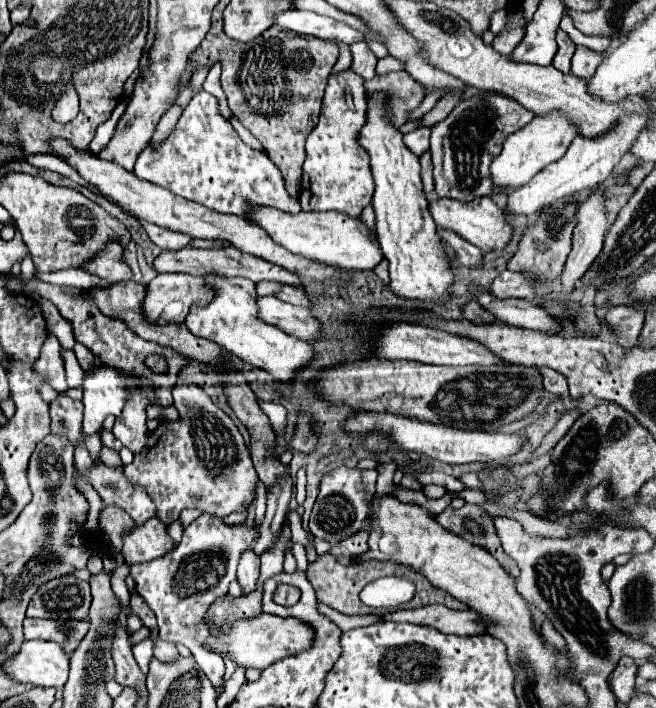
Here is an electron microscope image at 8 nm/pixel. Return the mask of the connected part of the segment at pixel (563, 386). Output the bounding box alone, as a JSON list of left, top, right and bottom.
[540,368,568,396]

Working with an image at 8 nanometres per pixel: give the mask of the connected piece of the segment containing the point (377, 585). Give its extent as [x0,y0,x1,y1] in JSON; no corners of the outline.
[359,576,415,608]

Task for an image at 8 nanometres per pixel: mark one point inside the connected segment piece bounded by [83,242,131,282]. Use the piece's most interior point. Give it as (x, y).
(109, 264)

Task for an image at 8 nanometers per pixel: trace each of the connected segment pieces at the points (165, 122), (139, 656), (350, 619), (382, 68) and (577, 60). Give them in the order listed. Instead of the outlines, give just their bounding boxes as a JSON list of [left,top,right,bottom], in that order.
[[151,106,181,144],[133,638,153,672],[319,604,379,632],[377,58,403,74],[571,46,603,80]]

